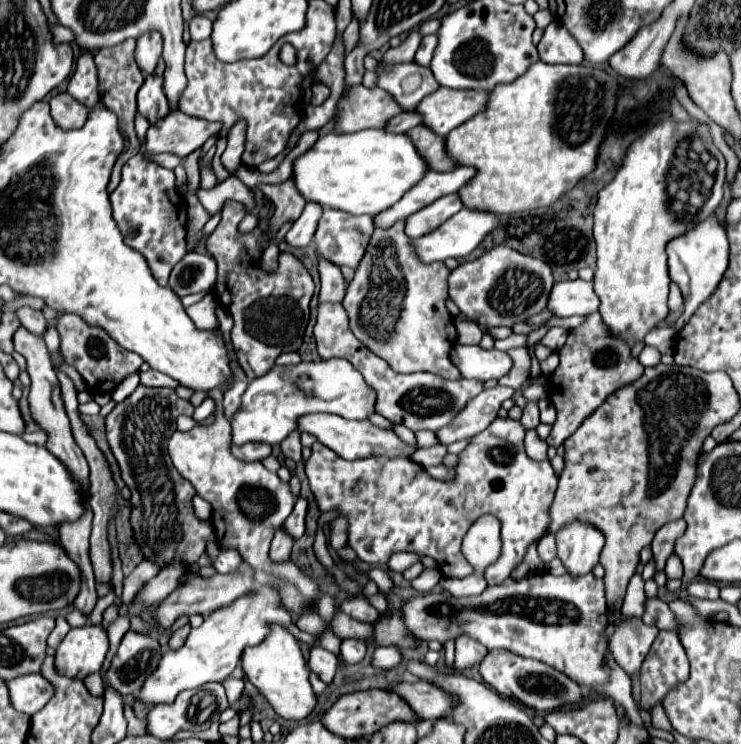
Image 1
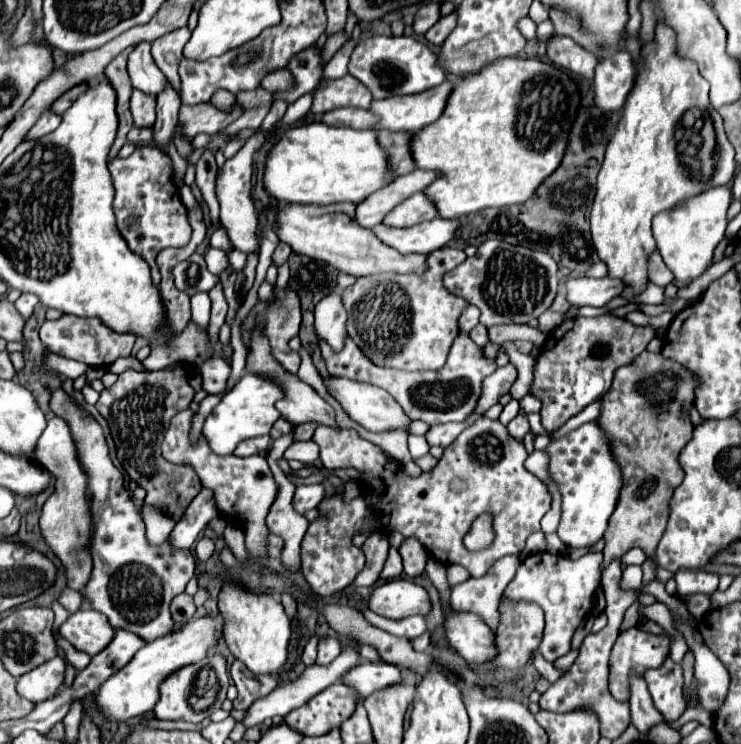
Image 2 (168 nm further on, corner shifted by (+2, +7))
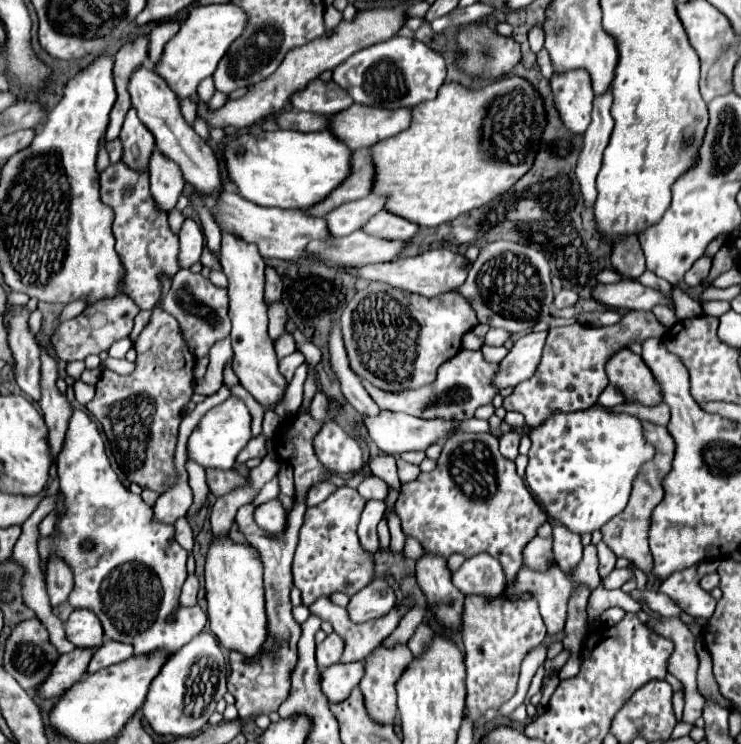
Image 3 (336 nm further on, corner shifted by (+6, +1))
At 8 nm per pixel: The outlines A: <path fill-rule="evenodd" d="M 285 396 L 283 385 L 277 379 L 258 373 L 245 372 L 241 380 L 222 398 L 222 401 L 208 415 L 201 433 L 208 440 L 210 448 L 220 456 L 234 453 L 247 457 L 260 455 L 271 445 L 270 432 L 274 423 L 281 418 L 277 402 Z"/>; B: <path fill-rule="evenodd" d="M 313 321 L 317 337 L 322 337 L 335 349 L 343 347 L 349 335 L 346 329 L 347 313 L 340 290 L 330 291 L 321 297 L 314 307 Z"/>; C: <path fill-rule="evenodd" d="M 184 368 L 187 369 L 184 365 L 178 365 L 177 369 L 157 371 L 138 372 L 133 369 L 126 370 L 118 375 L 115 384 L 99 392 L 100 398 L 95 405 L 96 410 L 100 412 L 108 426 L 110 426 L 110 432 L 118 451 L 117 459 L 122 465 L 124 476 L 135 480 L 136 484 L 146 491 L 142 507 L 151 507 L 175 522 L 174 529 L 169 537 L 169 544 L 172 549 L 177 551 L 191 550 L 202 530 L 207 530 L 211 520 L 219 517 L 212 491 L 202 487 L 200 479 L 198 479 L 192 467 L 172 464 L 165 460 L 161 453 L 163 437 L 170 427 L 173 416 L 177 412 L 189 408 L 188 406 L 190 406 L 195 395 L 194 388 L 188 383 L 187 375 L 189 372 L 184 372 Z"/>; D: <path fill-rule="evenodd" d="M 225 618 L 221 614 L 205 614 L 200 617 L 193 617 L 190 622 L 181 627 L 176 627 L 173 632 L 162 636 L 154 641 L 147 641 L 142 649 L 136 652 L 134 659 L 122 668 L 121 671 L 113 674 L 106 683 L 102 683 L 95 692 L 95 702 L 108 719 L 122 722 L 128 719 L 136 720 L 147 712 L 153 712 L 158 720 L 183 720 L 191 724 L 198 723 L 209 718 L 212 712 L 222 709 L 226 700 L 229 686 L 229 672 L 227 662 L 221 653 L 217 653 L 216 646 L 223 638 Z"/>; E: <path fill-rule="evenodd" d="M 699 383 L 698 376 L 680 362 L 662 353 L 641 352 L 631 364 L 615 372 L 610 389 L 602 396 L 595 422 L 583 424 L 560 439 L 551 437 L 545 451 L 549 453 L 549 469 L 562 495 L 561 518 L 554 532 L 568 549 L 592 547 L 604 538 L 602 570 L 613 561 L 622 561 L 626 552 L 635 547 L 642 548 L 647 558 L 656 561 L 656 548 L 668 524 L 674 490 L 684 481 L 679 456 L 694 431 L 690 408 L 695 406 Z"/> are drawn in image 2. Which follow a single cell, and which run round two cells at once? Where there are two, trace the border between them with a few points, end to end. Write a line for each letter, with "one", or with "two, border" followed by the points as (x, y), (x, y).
A: two, border (268, 435), (243, 439), (233, 449), (234, 452)
B: one
C: two, border (202, 487), (189, 505), (176, 523)
D: two, border (216, 653), (211, 652), (203, 660), (170, 675), (160, 685), (160, 694), (152, 711)
E: two, border (595, 422), (604, 433), (621, 478), (617, 500), (607, 518), (604, 537)

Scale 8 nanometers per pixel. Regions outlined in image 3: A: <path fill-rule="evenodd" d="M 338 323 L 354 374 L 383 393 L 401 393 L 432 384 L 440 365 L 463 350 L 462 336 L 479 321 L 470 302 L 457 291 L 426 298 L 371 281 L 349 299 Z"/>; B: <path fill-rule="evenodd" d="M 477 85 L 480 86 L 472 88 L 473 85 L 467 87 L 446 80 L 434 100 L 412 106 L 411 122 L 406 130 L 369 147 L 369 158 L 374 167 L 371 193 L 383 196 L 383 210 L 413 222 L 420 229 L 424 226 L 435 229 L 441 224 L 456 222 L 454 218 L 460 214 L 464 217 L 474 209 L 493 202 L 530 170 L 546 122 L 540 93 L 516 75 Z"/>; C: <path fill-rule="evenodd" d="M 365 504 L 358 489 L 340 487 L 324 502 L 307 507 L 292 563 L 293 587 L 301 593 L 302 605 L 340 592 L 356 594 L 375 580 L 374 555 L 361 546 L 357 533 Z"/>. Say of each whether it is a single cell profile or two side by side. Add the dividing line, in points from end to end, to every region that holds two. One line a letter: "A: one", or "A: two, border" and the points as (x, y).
A: one
B: one
C: one

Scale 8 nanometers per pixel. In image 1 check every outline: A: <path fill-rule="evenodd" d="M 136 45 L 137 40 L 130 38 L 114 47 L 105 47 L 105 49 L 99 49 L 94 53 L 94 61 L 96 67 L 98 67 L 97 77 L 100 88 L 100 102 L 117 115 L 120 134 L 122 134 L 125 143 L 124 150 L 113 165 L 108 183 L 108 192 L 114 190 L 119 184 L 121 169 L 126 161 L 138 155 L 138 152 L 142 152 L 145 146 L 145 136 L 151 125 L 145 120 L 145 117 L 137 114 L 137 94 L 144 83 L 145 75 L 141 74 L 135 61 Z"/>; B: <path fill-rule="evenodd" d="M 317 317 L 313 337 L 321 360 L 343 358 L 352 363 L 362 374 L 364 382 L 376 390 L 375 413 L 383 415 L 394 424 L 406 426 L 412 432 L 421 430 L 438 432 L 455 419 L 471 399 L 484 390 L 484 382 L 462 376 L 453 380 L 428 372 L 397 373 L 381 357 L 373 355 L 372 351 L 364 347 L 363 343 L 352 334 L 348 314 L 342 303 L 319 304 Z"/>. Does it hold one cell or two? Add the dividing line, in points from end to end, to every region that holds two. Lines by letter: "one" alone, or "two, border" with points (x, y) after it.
A: two, border (137, 114), (134, 117), (134, 131), (143, 147)
B: one

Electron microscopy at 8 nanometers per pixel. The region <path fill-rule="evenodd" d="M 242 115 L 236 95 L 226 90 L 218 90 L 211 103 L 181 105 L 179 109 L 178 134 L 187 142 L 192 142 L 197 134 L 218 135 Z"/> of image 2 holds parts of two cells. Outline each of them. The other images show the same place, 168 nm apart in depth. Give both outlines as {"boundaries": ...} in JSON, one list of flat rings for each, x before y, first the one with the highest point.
{"boundaries":[[[218,90,211,99,212,106,225,113,231,113,235,103,237,103,236,95,226,90]],[[211,103,181,105,179,109,178,134,187,142,192,142,197,134,218,135,242,115,240,105,235,103,231,113,214,108]]]}

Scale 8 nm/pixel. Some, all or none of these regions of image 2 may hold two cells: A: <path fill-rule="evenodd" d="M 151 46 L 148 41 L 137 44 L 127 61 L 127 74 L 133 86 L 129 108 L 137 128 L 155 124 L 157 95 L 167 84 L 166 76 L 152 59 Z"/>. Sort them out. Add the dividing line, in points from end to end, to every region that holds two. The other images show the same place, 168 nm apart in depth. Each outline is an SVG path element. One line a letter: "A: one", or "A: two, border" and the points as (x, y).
A: two, border (133, 89), (136, 88), (152, 93), (156, 97)

